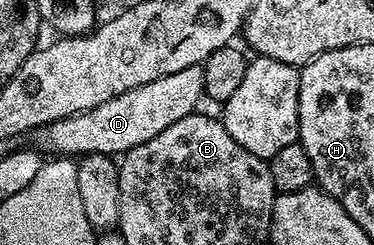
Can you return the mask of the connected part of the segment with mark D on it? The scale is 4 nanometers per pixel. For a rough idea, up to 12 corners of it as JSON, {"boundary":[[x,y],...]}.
{"boundary":[[188,66],[33,128],[64,157],[122,155],[193,114],[203,66]]}

